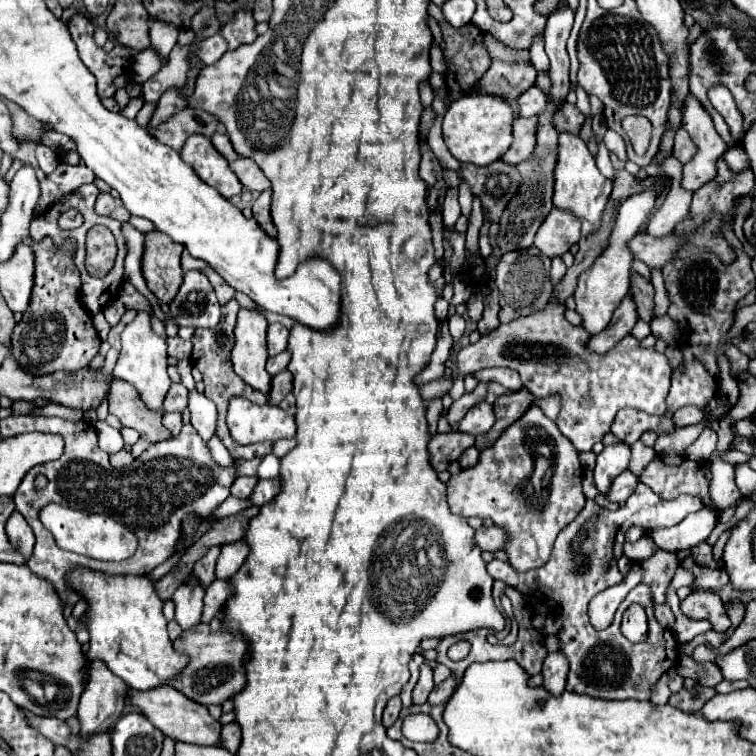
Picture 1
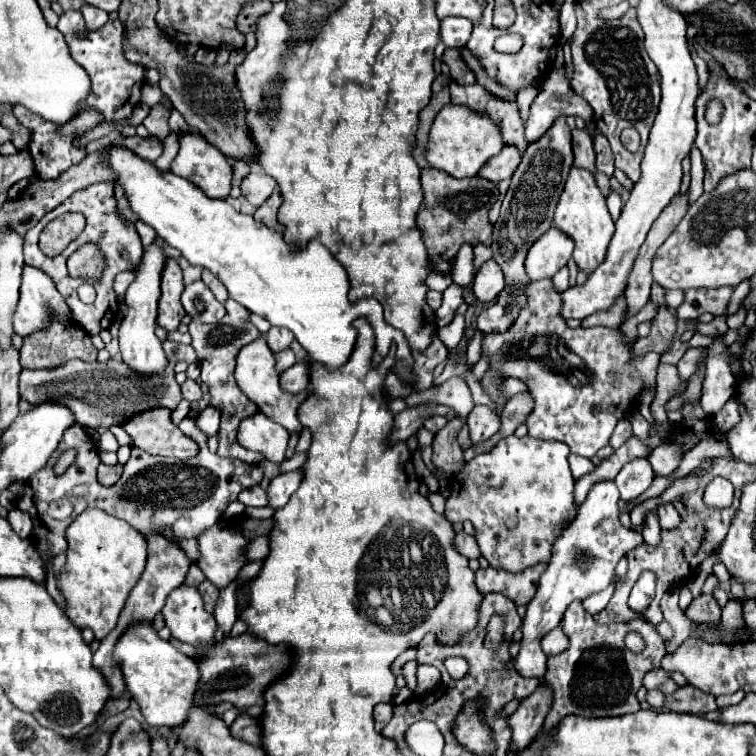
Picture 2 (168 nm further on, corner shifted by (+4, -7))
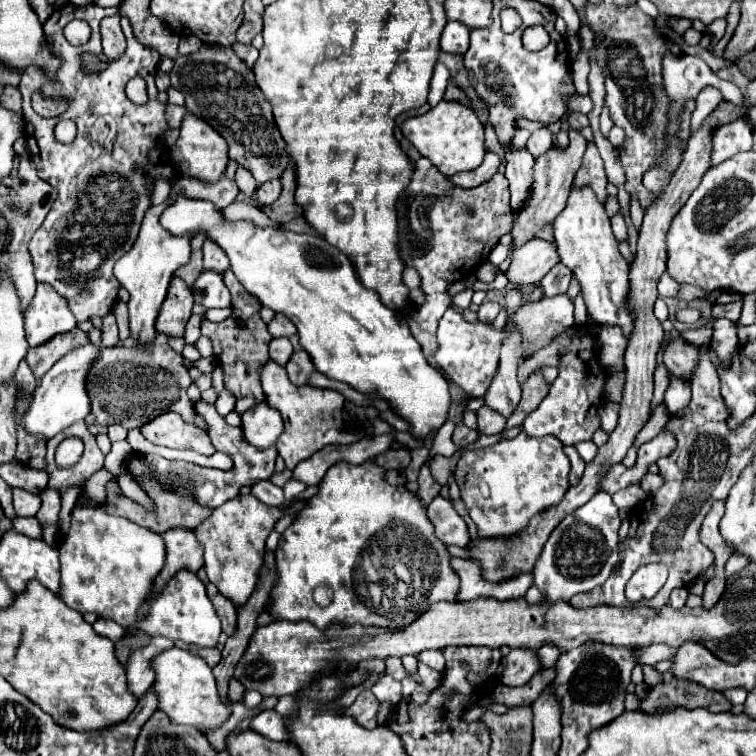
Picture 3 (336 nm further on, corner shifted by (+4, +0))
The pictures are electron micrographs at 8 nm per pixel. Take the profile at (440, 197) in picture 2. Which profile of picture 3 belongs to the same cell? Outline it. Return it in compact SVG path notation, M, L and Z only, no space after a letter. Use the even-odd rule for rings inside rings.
M425 157L415 161L411 181L397 199L397 247L405 267L415 267L421 277L425 303L417 305L411 313L409 329L423 347L427 359L437 351L437 323L451 305L447 293L449 285L473 275L511 227L513 215L509 209L509 181L505 175L495 173L487 183L465 191L453 187L447 177L441 177Z

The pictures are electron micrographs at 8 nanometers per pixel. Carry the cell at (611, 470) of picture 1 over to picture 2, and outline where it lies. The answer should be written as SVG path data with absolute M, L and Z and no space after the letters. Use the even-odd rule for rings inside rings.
M613 480L595 482L577 512L577 520L573 520L573 524L569 524L569 528L565 528L565 532L555 540L549 568L541 576L539 590L527 604L527 614L523 618L523 640L521 652L517 654L517 670L521 672L521 676L545 676L547 656L543 654L539 640L561 622L561 616L569 602L577 598L585 600L587 596L605 590L615 576L619 558L643 542L643 536L639 532L623 528L619 524L617 500L619 492Z

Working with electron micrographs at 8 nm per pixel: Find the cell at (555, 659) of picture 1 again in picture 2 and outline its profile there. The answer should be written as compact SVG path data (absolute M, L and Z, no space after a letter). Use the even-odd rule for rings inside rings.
M539 684L533 696L521 700L519 708L509 716L509 724L513 728L511 750L521 750L531 744L531 740L543 728L551 704L553 704L553 690L545 684Z

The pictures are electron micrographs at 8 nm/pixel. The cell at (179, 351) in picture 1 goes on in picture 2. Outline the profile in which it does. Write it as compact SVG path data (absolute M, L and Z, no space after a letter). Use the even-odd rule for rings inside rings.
M163 342L169 366L163 372L163 376L137 376L133 372L129 372L129 368L125 368L123 362L115 362L109 360L105 364L101 362L83 362L83 360L71 360L59 368L51 368L51 370L21 370L19 376L19 394L23 400L27 400L33 406L45 404L45 402L55 402L55 404L63 404L65 408L69 408L75 414L75 420L81 426L87 428L109 428L111 424L121 424L121 420L125 420L125 416L133 416L133 412L143 412L145 408L155 408L155 406L163 406L163 408L171 408L175 410L177 404L181 402L181 388L175 380L175 364L177 362L195 362L197 356L193 352L191 346L183 346L177 342Z

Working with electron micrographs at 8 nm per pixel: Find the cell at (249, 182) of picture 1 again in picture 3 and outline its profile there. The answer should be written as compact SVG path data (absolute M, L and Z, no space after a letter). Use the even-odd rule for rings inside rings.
M267 181L265 185L261 185L257 191L255 191L255 199L261 203L261 205L271 205L279 199L281 195L281 181Z

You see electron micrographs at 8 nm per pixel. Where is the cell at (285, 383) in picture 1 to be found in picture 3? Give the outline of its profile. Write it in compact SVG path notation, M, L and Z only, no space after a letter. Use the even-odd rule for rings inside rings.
M303 349L301 351L295 351L289 359L289 363L285 365L287 373L289 373L289 379L295 383L295 385L305 385L311 371L313 371L313 361L309 361L309 353L305 353Z

